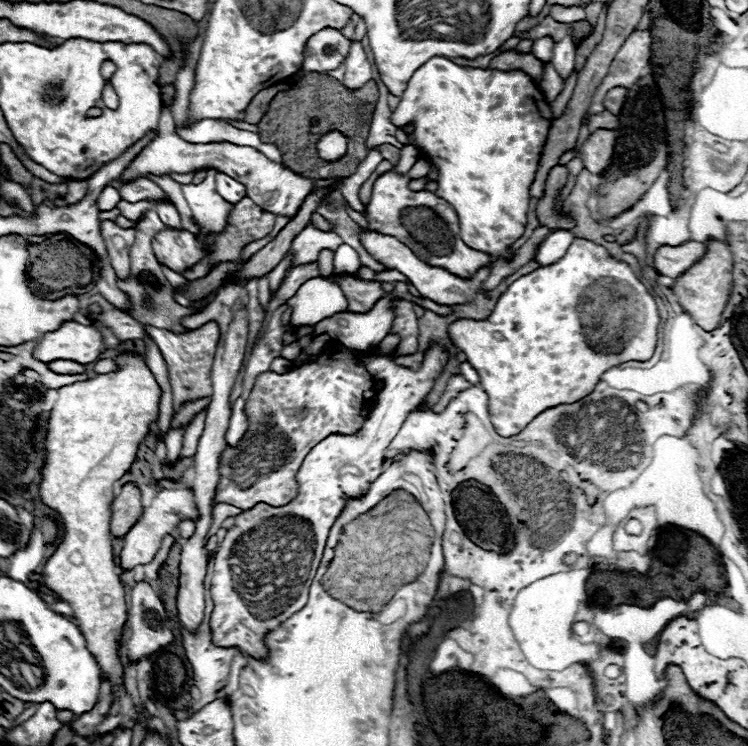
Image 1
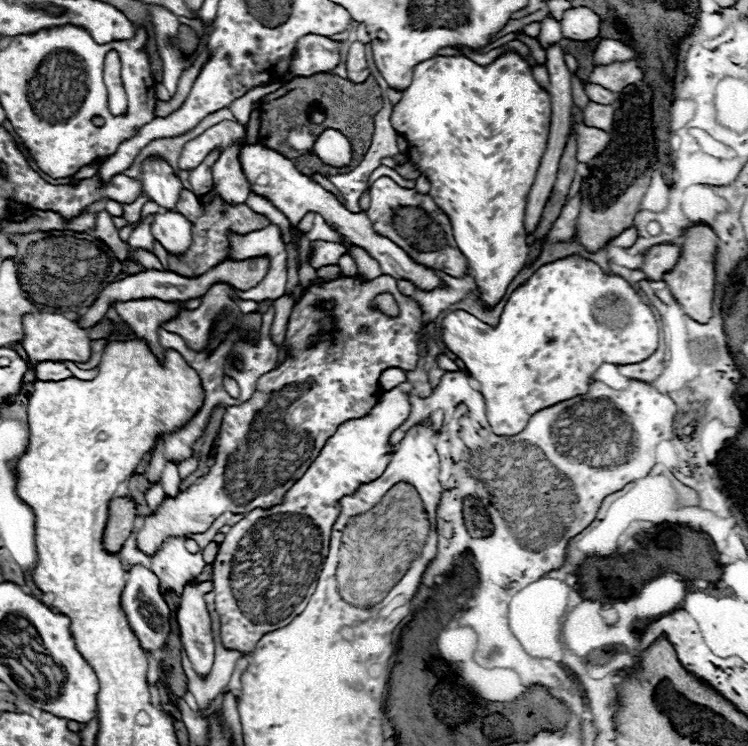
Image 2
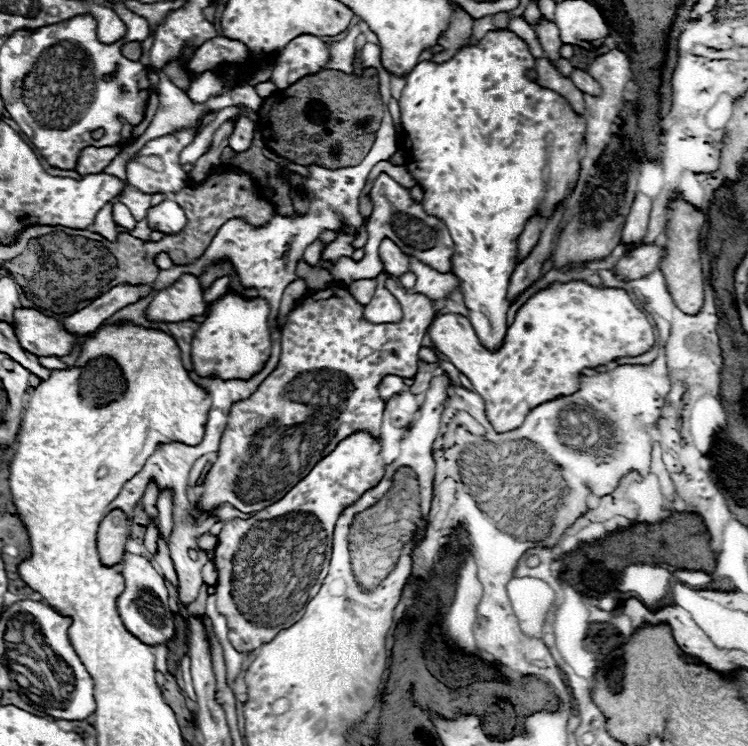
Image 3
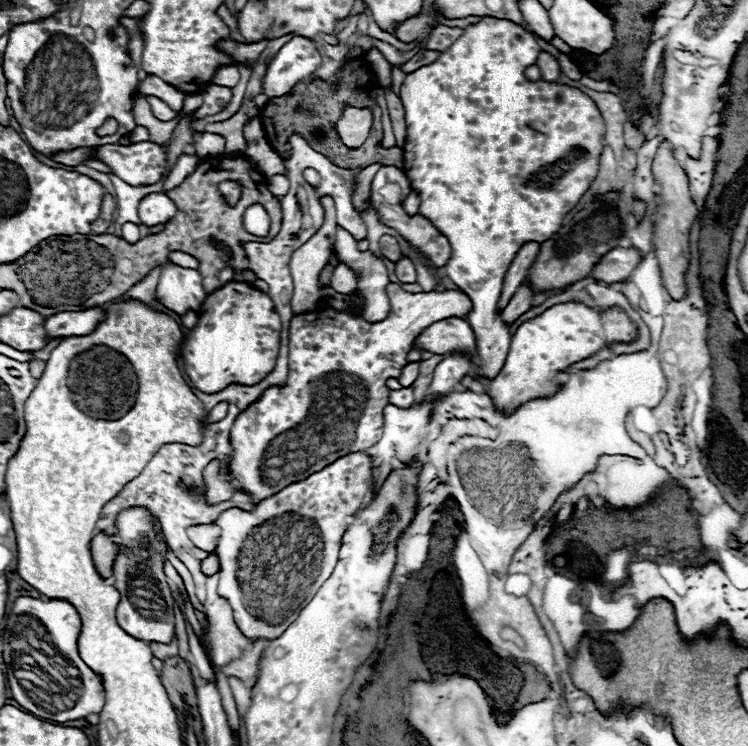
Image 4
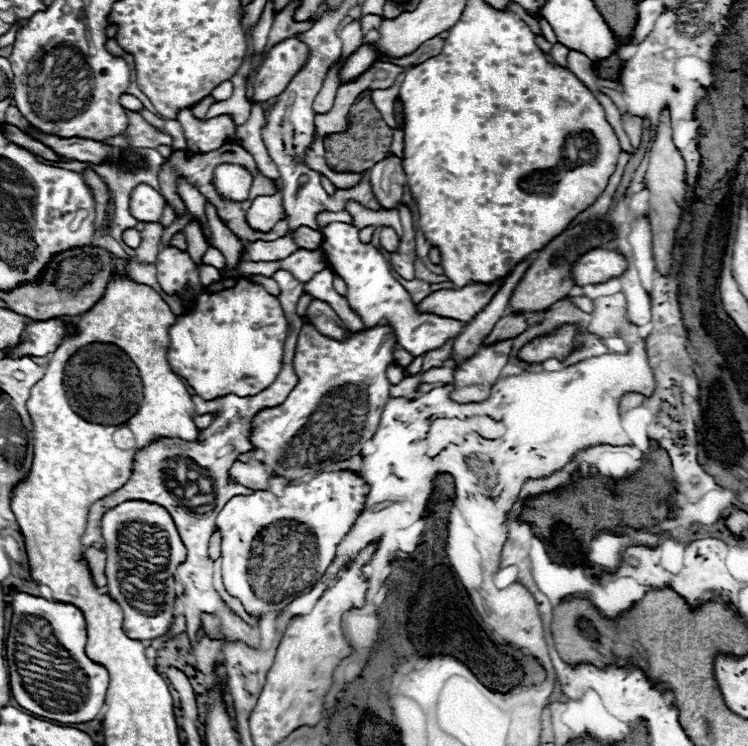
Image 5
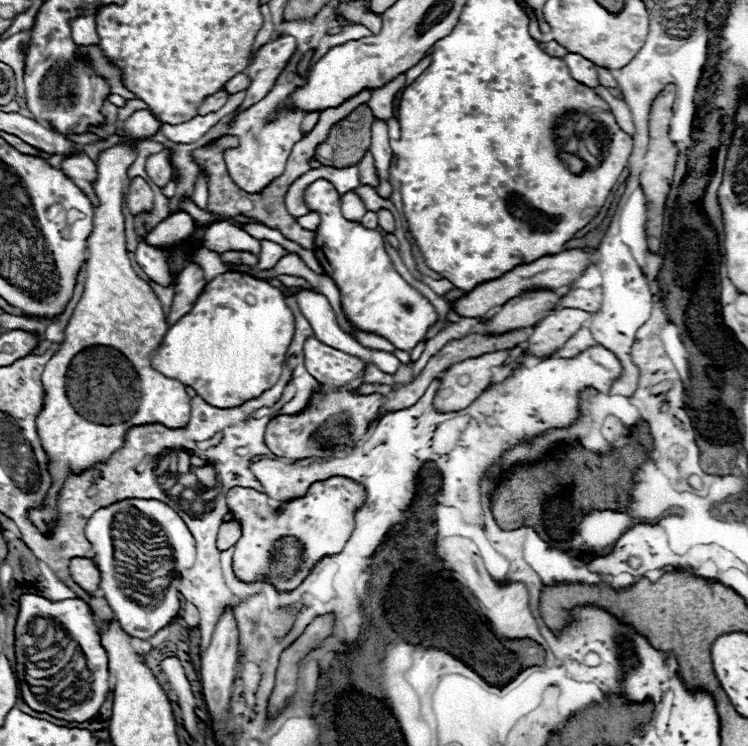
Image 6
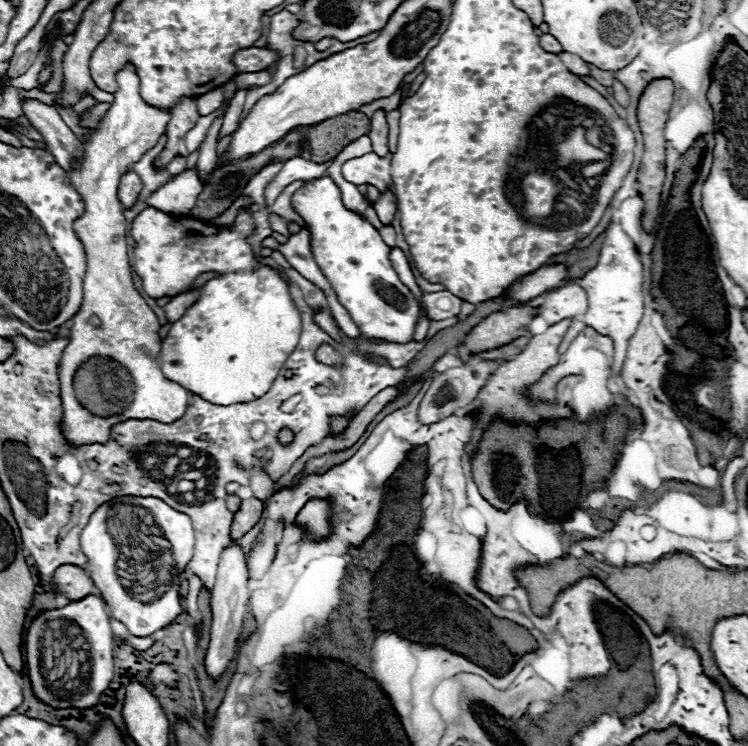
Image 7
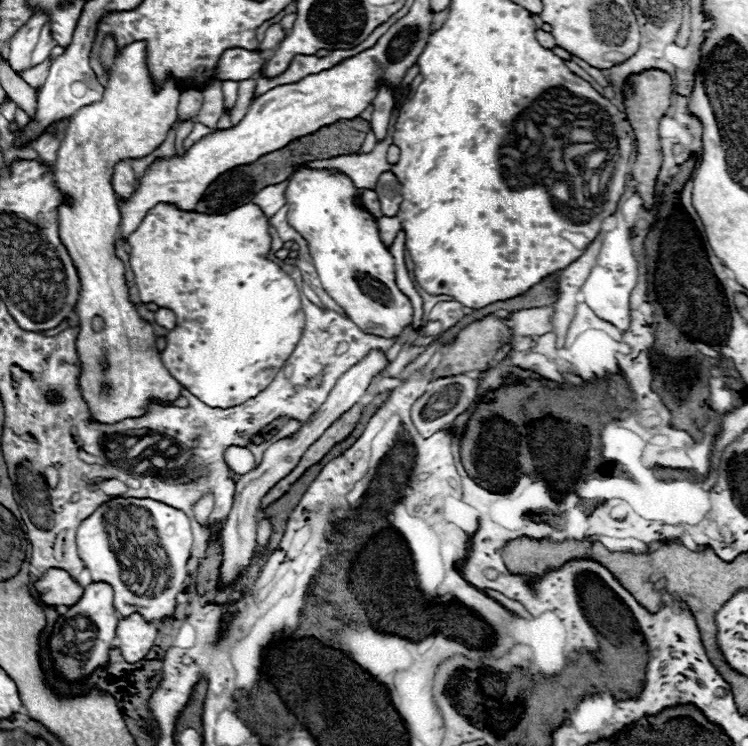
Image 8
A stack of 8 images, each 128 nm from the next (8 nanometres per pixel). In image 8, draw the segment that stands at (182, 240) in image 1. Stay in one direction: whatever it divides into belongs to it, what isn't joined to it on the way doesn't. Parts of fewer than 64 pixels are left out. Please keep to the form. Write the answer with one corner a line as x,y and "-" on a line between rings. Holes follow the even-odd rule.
126,160
118,162
114,166
114,174
112,174
112,188
114,188
114,192
118,196
132,196
136,186
138,186
138,180
136,180
134,170
128,166

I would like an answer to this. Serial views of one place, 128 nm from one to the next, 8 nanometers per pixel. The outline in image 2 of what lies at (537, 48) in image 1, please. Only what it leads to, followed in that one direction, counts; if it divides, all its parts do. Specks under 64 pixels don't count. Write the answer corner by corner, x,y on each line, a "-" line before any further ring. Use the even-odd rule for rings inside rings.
550,16
550,18
544,18
544,22
542,22
542,32
540,32
538,40
540,40
540,44
542,44
544,48
548,48
548,44
554,44
554,42
562,40
562,32
560,32
558,20
554,20
552,16

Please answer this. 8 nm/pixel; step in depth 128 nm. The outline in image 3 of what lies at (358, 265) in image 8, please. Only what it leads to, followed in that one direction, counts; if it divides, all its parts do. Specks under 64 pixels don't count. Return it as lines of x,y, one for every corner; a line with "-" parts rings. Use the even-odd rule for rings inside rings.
386,272
376,276
376,292
372,302
364,306
364,318
372,324
398,322
402,318
402,311
398,301
384,288
-
584,282
554,284
552,288
532,296
508,326
504,346
498,352
488,352
480,344
470,320
460,314
444,314
436,318
428,328
428,336
432,346
470,378
474,390
486,402
486,414
496,432
518,428
524,422
524,416
536,408
536,404
576,392
576,388
580,388
580,372
584,368
602,366
622,356
638,356
654,346
654,328
650,326
646,314
634,306
624,290
594,288

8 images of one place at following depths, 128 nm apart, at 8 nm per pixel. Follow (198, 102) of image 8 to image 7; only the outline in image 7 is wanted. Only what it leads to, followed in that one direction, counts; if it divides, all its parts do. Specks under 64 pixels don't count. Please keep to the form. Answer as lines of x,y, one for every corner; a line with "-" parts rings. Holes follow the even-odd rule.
180,98
180,102
172,110
172,120
168,122
168,144
166,144
166,164
176,156
188,156
188,150
184,146
184,136
190,130
192,124
196,124
200,118
196,98

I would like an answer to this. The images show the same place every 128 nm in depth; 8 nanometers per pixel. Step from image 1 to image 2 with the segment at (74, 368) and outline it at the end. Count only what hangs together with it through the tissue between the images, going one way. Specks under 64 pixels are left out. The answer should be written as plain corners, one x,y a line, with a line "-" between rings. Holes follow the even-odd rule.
38,362
36,364
36,378
38,380
64,380
70,378
70,370
62,362

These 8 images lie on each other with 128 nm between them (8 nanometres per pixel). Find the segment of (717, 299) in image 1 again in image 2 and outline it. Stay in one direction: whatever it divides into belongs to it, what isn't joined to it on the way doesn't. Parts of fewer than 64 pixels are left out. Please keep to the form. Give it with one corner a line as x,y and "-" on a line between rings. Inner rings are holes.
692,224
684,230
684,242
676,266
664,274
672,296
682,306
682,310
696,322
708,322
712,318
712,296
714,296
714,256
716,256
716,234
706,224

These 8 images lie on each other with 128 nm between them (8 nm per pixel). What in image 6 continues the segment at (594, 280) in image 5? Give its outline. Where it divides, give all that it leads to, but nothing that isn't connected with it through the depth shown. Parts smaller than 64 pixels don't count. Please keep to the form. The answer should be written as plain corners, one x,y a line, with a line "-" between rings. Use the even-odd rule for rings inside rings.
566,250
566,252
560,252
556,256
544,256
544,258
536,260
536,262
532,262
532,264
516,266
512,272
506,272
504,276
500,276
496,280
490,280
490,282
484,282
480,286
476,286
470,294
466,294
460,302
454,304
454,310
460,316
468,316
468,318
486,316
488,310
492,310
494,306
504,306
508,300
520,296
526,290
538,290
538,288
556,290
556,288
562,288
562,286
570,286
586,270
586,260
588,258
590,258
588,252
582,252
582,250

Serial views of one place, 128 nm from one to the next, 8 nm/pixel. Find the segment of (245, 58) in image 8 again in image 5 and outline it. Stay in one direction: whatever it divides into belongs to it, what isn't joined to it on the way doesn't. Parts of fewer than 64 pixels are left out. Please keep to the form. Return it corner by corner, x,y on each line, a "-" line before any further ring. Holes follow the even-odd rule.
286,38
274,44
262,58
260,66
252,76
254,102
266,102
278,96
288,80
306,64
308,46
298,38
-
184,110
178,114
178,122
184,126
188,148
194,152
212,152
236,138
236,124
224,114
212,120
198,120
190,110

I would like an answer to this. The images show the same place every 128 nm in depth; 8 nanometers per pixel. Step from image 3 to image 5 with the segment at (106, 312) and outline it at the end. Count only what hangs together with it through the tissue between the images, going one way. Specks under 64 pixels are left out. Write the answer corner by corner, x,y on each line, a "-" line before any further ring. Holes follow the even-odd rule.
58,318
32,322
24,328
24,332
20,336
20,344
14,348
6,348
6,350
8,350
10,358
46,356
46,354
54,352
58,348
60,340
70,332
74,332
74,324
64,328

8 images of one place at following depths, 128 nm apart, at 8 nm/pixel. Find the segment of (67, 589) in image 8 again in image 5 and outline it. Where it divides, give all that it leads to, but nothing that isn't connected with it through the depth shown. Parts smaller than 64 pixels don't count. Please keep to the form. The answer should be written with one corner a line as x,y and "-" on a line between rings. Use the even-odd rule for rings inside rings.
88,548
84,550
82,558
86,560
88,568
90,568
90,574
92,574
92,580
98,588
106,586
106,576
104,576
104,564
106,564
106,552
104,550
98,550
98,548

